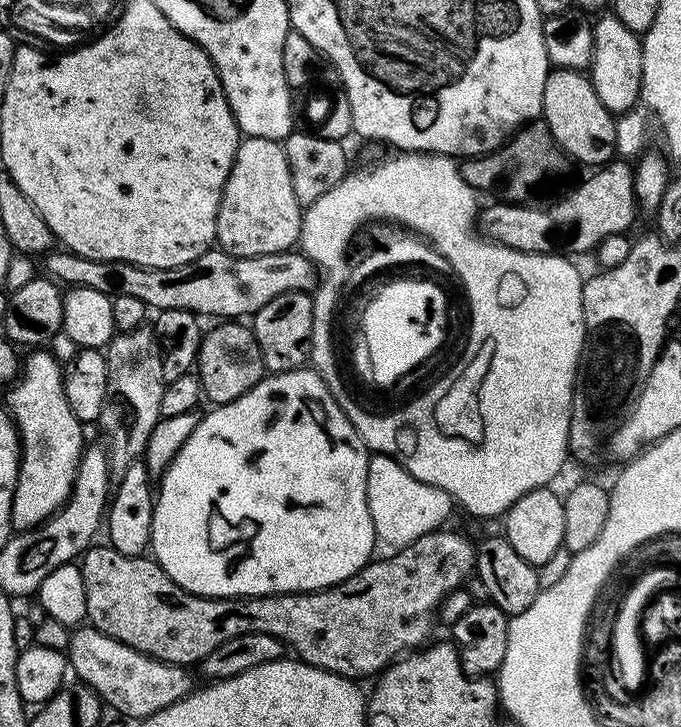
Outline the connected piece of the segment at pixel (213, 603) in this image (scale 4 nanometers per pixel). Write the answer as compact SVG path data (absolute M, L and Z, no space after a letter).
M437 530L428 532L422 538L418 538L412 544L405 544L403 548L393 551L393 556L388 556L385 560L379 558L373 559L371 562L359 568L353 576L346 578L342 583L334 585L332 588L323 588L320 592L284 592L280 596L231 596L230 598L210 598L209 596L199 596L193 592L187 592L180 585L176 585L166 574L166 570L152 558L141 554L139 556L127 556L118 551L117 548L111 546L93 546L84 553L79 561L80 573L82 574L82 582L86 586L86 610L88 611L87 619L90 621L91 627L97 628L102 634L106 634L110 638L114 638L118 642L122 642L126 646L130 646L134 650L138 650L142 654L152 656L155 660L161 660L167 664L178 664L181 666L196 666L200 661L204 660L208 654L213 653L224 642L229 642L230 639L236 638L244 634L268 634L278 639L287 646L292 648L297 657L305 660L310 666L318 666L327 672L333 672L339 676L345 676L348 680L357 682L363 681L363 676L375 677L377 674L384 671L389 664L394 660L400 659L409 650L423 648L433 639L432 627L438 624L438 609L451 592L456 591L465 583L464 579L467 576L473 575L476 567L476 544L473 541L468 541L460 532L444 532L448 530Z

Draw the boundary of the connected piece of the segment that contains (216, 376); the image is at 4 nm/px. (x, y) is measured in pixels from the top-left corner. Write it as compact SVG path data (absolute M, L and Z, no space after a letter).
M220 322L217 328L212 328L200 337L200 352L196 356L196 368L200 377L200 387L203 395L213 401L213 405L229 404L242 394L246 394L259 380L263 380L266 369L262 362L262 354L258 350L258 342L254 338L251 327L244 322Z

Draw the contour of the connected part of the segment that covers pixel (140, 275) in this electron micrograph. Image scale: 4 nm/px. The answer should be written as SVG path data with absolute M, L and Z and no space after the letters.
M213 246L206 254L194 258L194 262L165 268L143 268L130 262L95 260L76 252L53 250L44 253L42 263L48 271L45 273L61 285L98 290L98 294L113 298L142 298L145 309L190 310L197 318L251 318L270 298L287 292L311 293L318 283L315 262L300 250L242 258Z

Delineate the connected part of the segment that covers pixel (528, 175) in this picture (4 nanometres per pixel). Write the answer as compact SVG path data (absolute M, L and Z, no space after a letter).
M543 118L523 125L504 147L497 148L494 152L485 152L483 156L461 159L458 164L462 182L477 190L488 188L495 180L508 176L507 199L512 202L531 201L535 192L551 186L556 172L568 172L572 166L574 167L574 160L560 148Z

